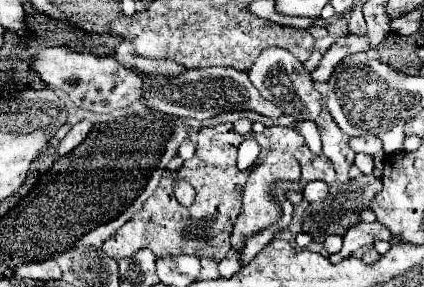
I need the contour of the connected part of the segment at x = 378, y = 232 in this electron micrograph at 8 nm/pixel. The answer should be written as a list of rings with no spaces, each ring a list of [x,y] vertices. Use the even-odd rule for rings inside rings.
[[[359,222],[359,224],[355,224],[353,228],[349,228],[349,232],[345,232],[345,236],[343,236],[343,248],[337,252],[337,254],[333,254],[333,256],[329,256],[329,260],[333,262],[333,264],[337,264],[343,260],[343,256],[351,256],[357,248],[361,248],[361,246],[369,246],[369,244],[373,244],[373,240],[377,240],[377,238],[381,238],[381,240],[391,240],[391,234],[387,232],[387,228],[383,228],[379,222],[373,222],[373,224],[365,224],[365,222]]]

